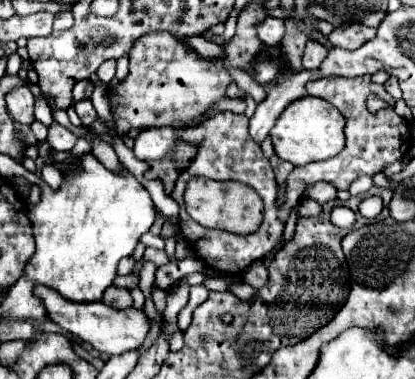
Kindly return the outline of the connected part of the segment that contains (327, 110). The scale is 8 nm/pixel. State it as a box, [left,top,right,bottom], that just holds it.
[270,96,344,166]

